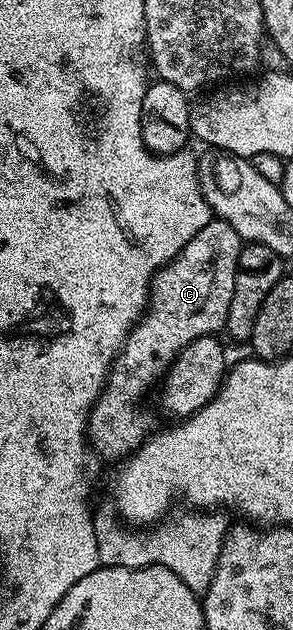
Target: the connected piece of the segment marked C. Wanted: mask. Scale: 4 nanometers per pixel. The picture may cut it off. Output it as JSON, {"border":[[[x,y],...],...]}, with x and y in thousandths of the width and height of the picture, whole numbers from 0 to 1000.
{"border":[[[727,348],[703,354],[703,360],[689,360],[689,367],[676,367],[676,373],[662,373],[662,379],[648,379],[648,386],[635,386],[635,392],[621,392],[597,411],[536,430],[505,462],[491,502],[440,525],[423,549],[410,552],[410,562],[369,592],[369,606],[355,610],[338,633],[321,640],[314,657],[300,662],[300,697],[324,717],[331,713],[348,724],[406,733],[461,719],[491,705],[522,679],[515,659],[478,644],[491,629],[515,617],[522,622],[526,613],[556,600],[573,581],[614,562],[621,551],[635,551],[635,544],[679,535],[747,530],[775,517],[785,475],[799,470],[805,448],[805,413],[823,394],[826,384],[812,367],[799,367],[785,354]]]}

